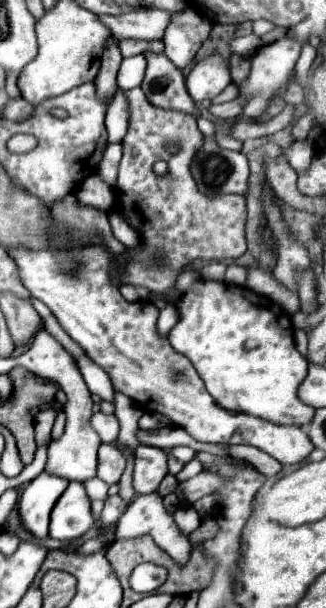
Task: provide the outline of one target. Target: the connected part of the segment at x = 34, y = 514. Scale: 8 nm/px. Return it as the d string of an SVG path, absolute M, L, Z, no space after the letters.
M50 472L36 476L20 496L18 510L24 526L38 538L48 536L48 518L56 500L66 490L68 480L58 478Z

